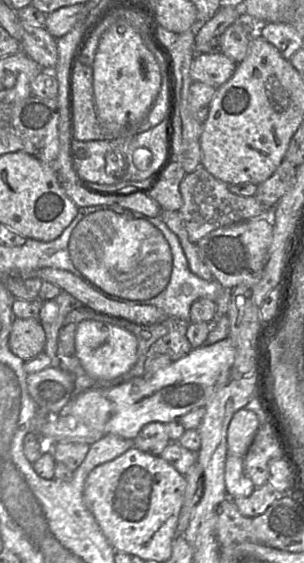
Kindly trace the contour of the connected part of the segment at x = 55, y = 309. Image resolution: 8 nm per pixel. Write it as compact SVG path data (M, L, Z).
M62 291L52 300L42 302L40 322L46 335L44 353L51 359L51 366L59 368L57 340L67 314L76 306L76 300Z

